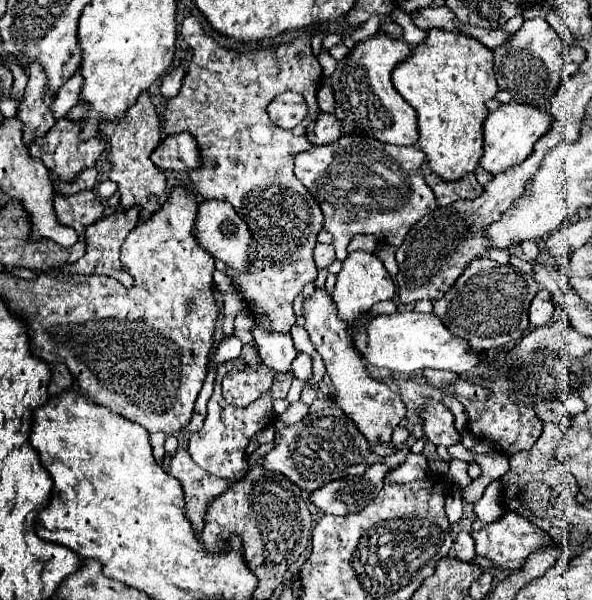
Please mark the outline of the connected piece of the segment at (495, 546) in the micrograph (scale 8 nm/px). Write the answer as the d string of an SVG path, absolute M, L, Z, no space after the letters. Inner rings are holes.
M513 511L505 513L493 523L487 523L481 531L473 531L471 535L475 539L475 555L489 559L495 569L507 569L507 571L521 569L533 551L539 551L551 545L551 537L543 529L537 529L531 521L527 521L525 517Z

